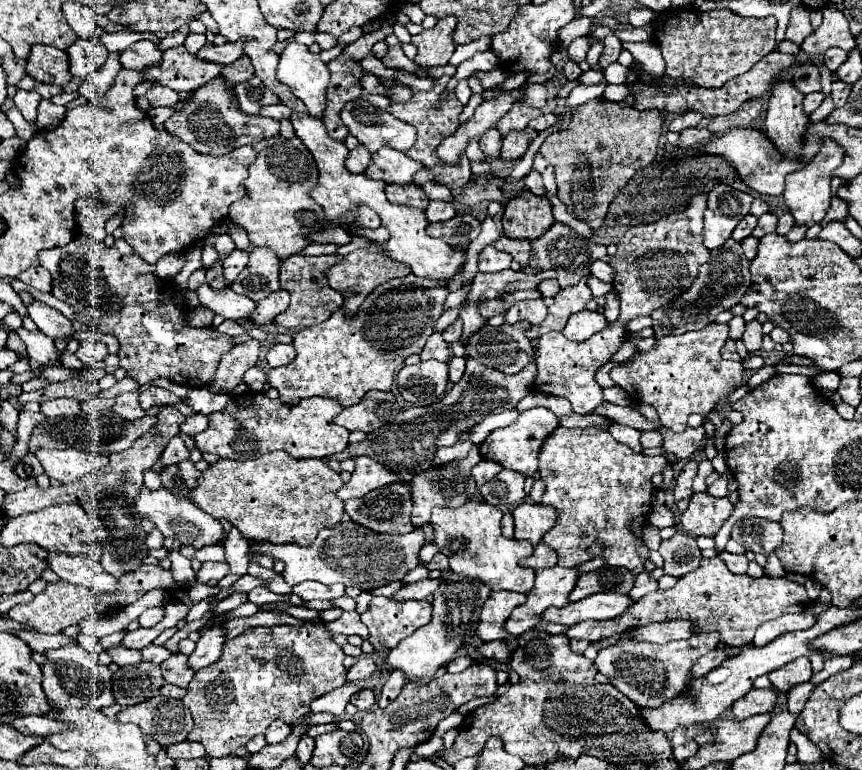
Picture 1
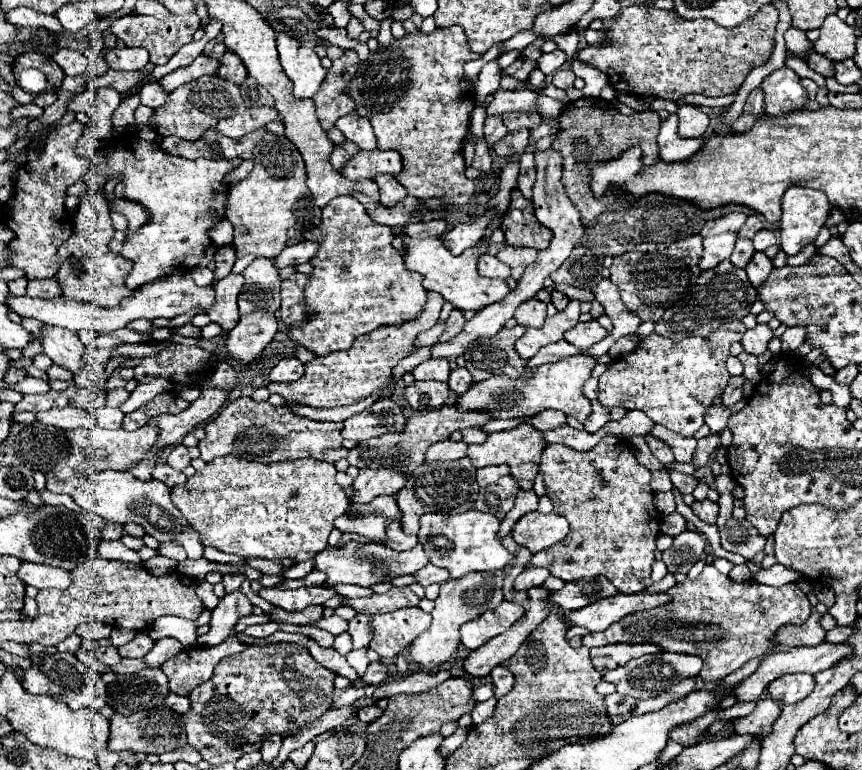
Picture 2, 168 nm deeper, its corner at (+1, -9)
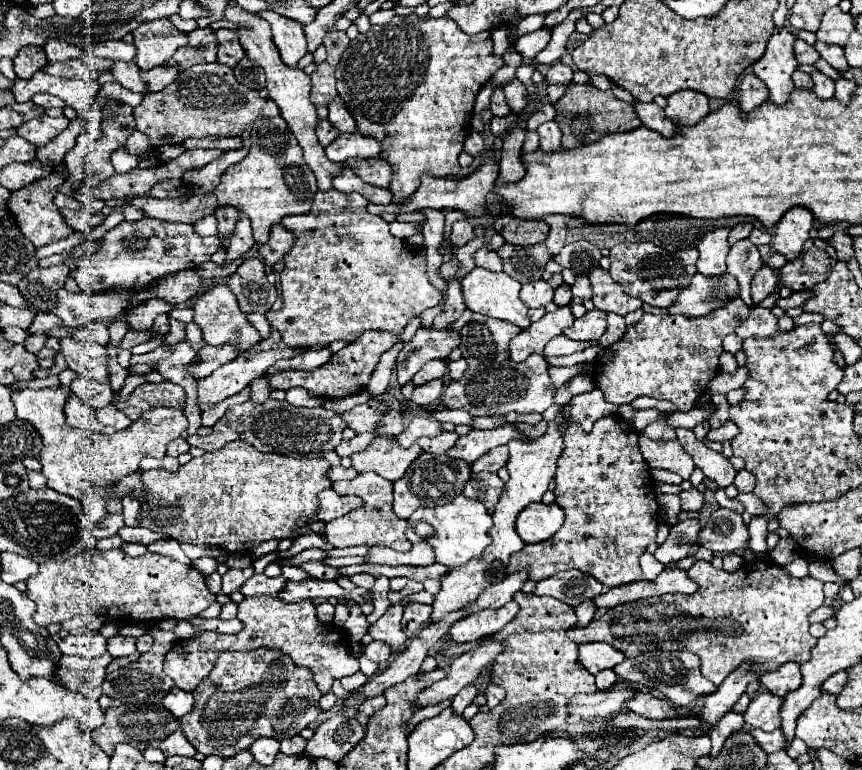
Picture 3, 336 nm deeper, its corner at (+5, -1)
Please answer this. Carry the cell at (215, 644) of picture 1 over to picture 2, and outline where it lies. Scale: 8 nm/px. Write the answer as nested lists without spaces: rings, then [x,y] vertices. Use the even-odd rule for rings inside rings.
[[[234,590],[226,594],[212,612],[210,632],[198,636],[198,646],[216,646],[216,642],[234,636],[236,634],[234,624],[238,622],[240,616],[248,616],[248,614],[252,614],[252,604],[242,590]]]

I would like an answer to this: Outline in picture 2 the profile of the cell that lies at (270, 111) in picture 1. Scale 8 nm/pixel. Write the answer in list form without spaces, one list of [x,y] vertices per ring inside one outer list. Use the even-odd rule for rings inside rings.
[[[212,74],[212,76],[198,78],[196,82],[188,82],[176,88],[174,92],[170,92],[166,104],[154,110],[150,118],[150,126],[160,136],[178,136],[184,140],[198,140],[208,128],[214,128],[222,136],[238,140],[244,134],[264,128],[268,122],[276,120],[278,116],[280,114],[276,112],[276,108],[270,108],[270,106],[246,108],[242,104],[238,84]]]

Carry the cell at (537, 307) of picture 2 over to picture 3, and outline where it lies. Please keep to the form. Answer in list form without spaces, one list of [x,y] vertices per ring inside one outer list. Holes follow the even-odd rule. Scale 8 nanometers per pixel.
[[[546,280],[522,284],[522,290],[520,290],[520,300],[528,308],[544,308],[548,302],[552,302],[552,296],[554,296],[554,288],[548,286]]]

